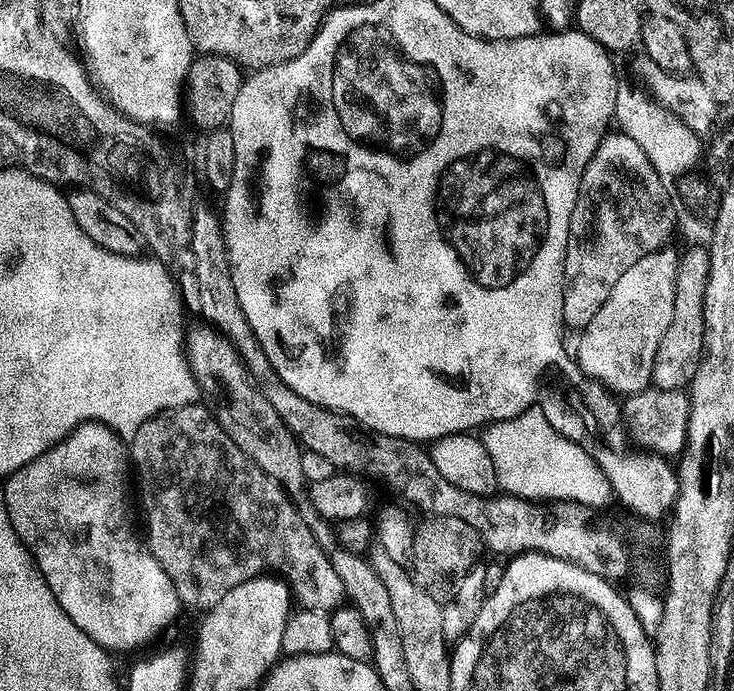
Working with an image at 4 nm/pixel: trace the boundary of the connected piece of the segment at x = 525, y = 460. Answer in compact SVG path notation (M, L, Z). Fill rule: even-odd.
M533 406L524 409L522 414L514 418L495 421L483 429L482 439L486 454L490 454L490 462L494 466L496 483L507 495L519 496L522 500L533 502L571 502L584 504L587 508L600 510L606 500L613 499L613 492L604 477L603 472L595 464L586 450L580 445L568 441L556 433L546 422L540 407Z

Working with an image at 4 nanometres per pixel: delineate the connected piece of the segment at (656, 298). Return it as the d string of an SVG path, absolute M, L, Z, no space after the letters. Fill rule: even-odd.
M670 247L651 251L630 266L579 335L578 350L574 352L579 367L613 393L629 396L651 385L658 342L666 334L674 314L681 255Z

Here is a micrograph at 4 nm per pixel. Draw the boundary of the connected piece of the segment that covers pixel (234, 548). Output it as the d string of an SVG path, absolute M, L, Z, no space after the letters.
M197 402L186 406L178 406L177 408L167 408L158 414L154 414L146 422L142 422L142 426L138 426L138 434L134 434L134 438L130 441L130 464L134 469L134 476L136 472L136 484L140 487L140 508L144 511L144 524L148 527L146 547L148 553L158 562L158 566L162 566L162 570L170 578L181 605L188 607L189 604L190 607L201 608L201 610L213 608L218 602L222 602L225 594L230 590L234 590L234 586L238 586L247 580L253 580L265 570L271 570L286 579L295 603L300 608L315 608L317 612L331 613L333 608L341 607L346 600L342 582L338 578L338 574L334 574L329 555L325 552L325 549L317 544L310 526L306 526L302 514L293 504L292 499L280 487L277 480L265 474L237 446L234 438L230 438L230 434L226 434L226 430L222 430L222 426L215 418L213 409L207 403L204 403L205 405L203 403Z

